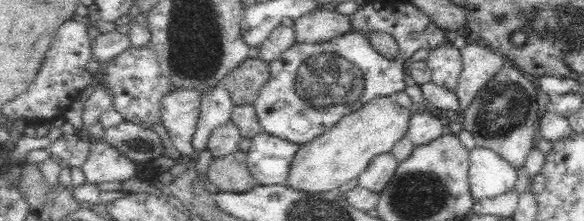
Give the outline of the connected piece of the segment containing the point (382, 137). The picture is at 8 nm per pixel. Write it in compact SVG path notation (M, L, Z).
M389 96L367 101L359 110L343 116L325 134L299 145L291 162L286 185L305 192L327 192L358 178L375 156L391 152L393 146L407 136L413 113L414 110L403 108Z

